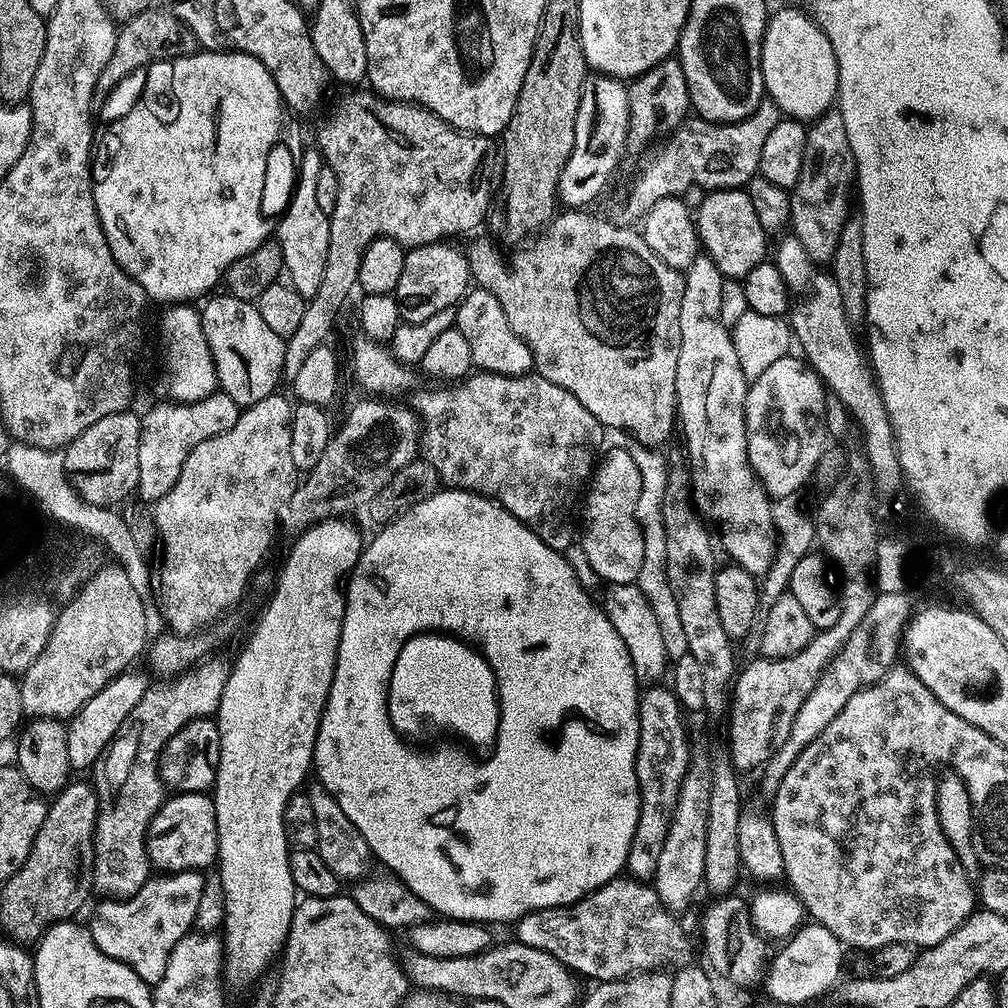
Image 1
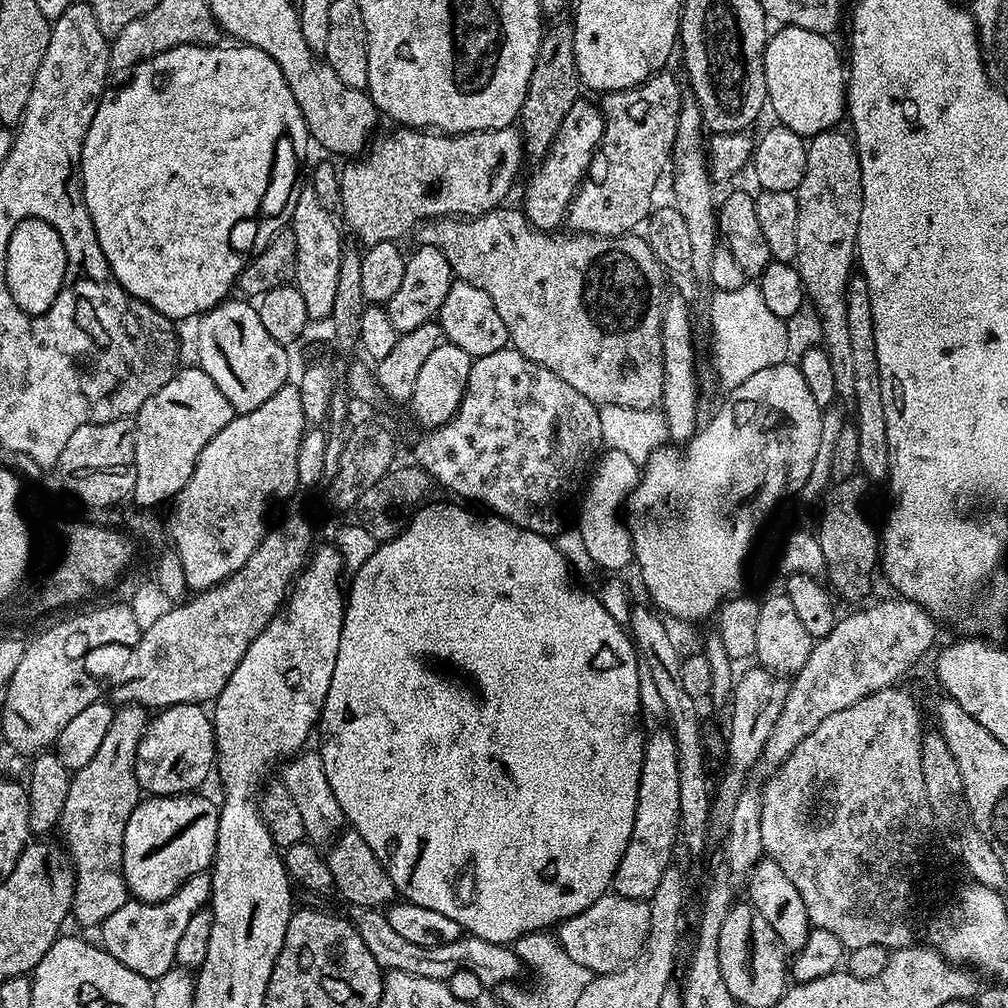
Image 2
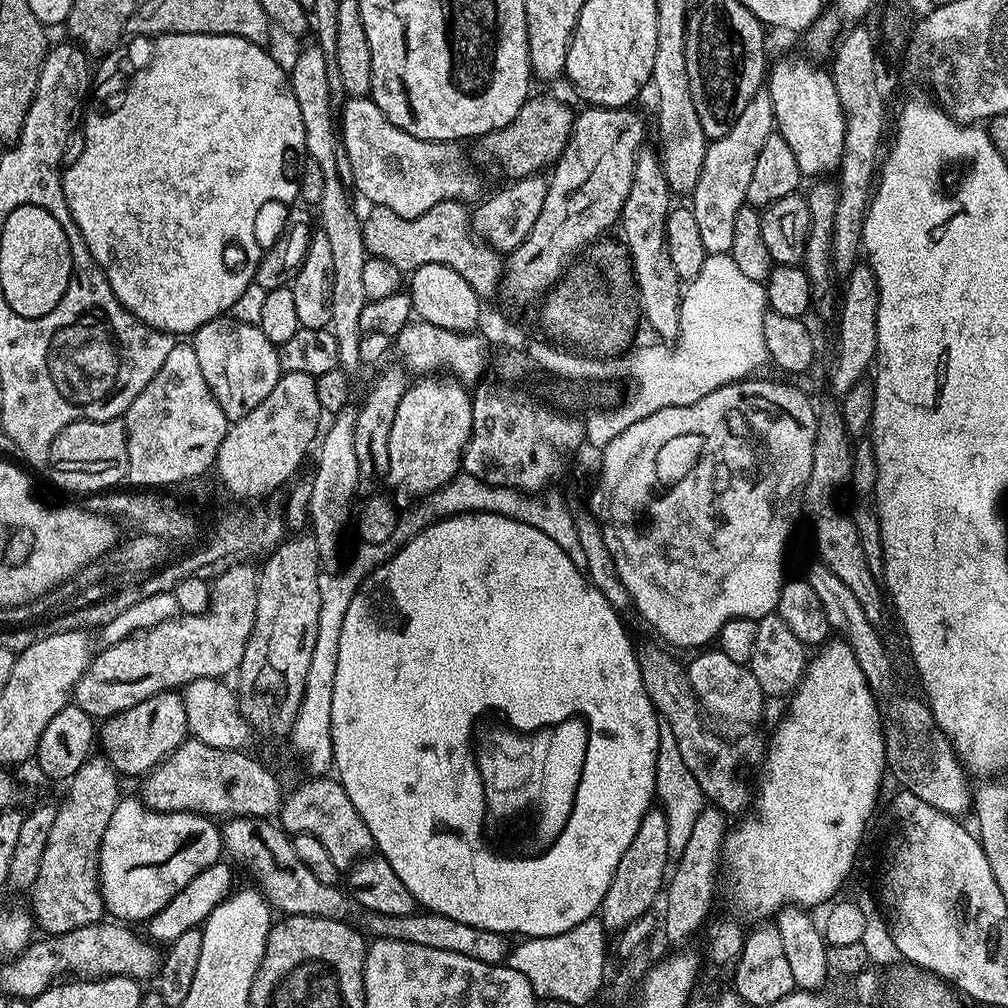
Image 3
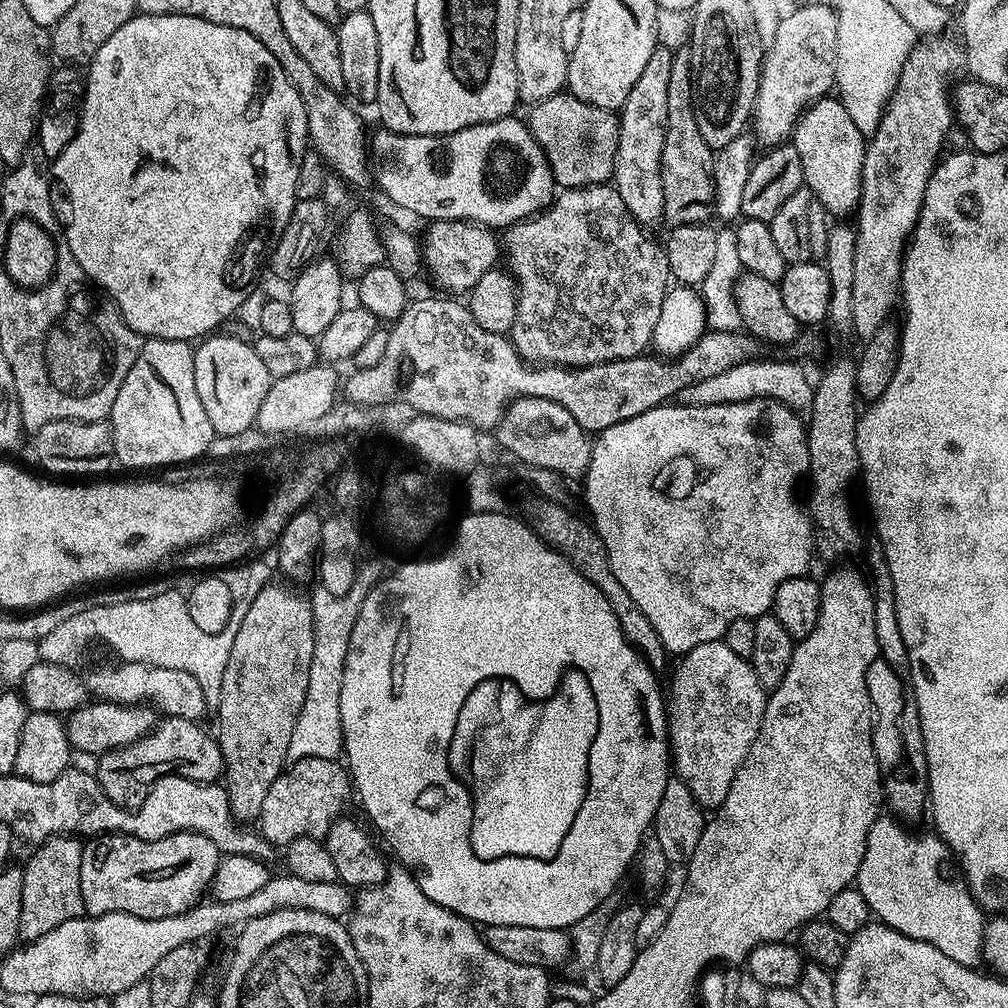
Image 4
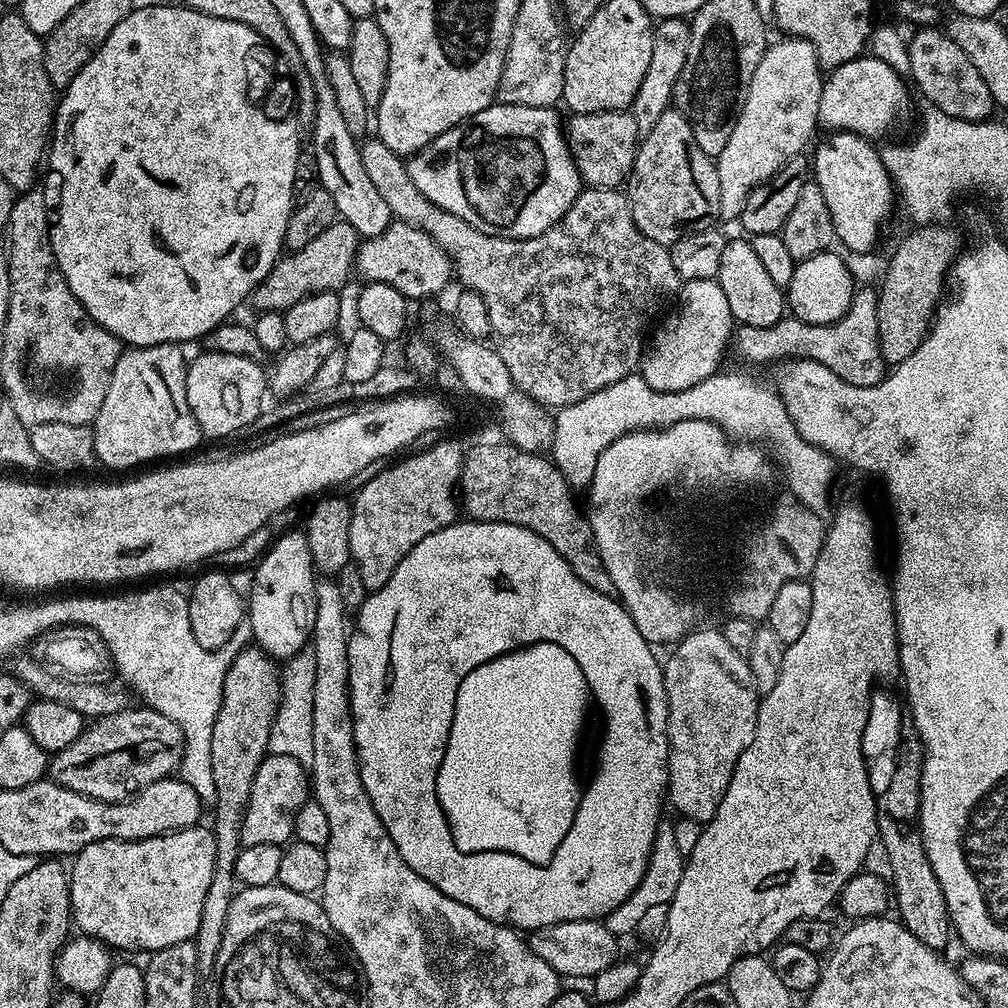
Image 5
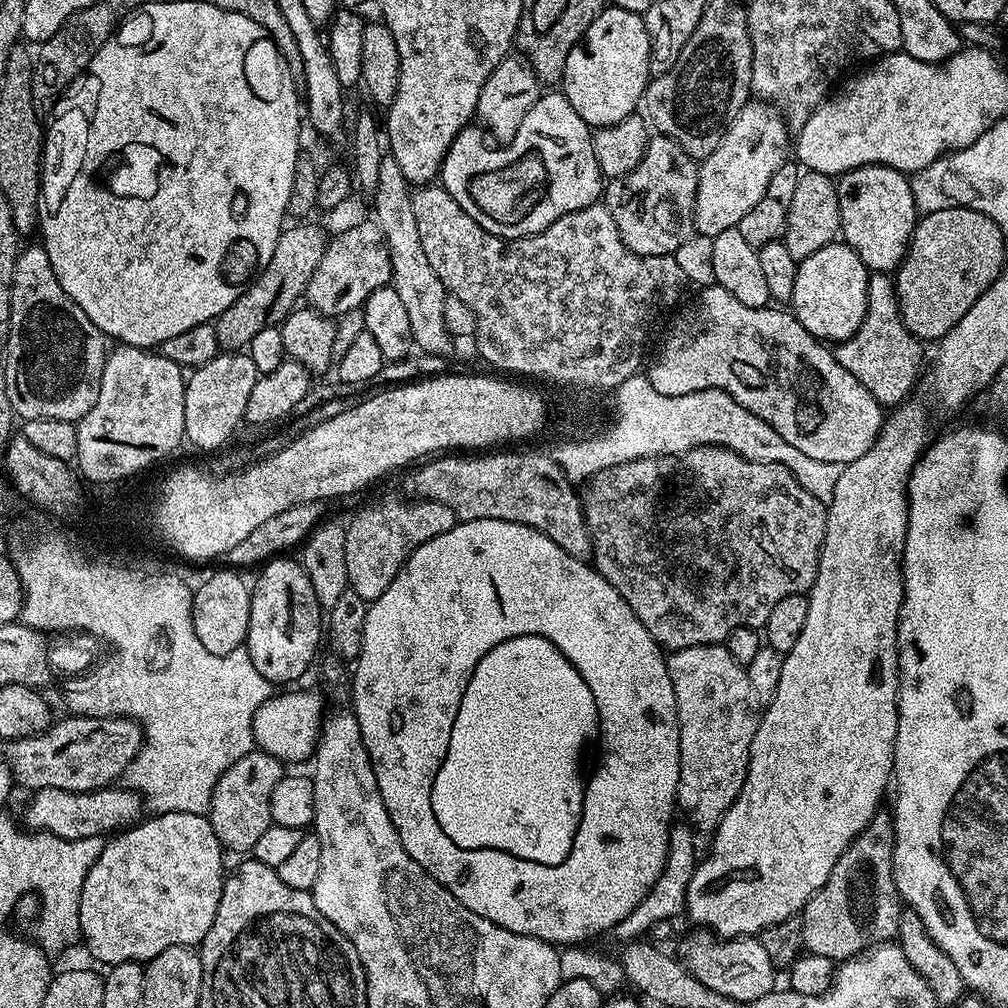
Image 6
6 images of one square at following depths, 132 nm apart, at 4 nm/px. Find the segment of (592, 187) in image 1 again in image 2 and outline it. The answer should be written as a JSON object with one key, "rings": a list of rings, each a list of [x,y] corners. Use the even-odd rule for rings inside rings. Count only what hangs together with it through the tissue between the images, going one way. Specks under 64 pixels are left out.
{"rings":[[[581,98],[570,106],[570,114],[562,118],[562,126],[558,134],[554,134],[554,142],[547,156],[539,161],[540,169],[528,180],[528,189],[524,192],[522,211],[528,223],[537,232],[555,233],[559,224],[565,223],[568,207],[579,190],[581,182],[588,174],[592,156],[604,133],[604,116],[599,107],[587,98]]]}

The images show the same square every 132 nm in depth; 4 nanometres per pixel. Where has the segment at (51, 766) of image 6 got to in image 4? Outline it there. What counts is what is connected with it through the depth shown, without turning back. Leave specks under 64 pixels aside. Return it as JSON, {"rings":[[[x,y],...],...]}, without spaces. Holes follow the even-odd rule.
{"rings":[[[170,716],[161,719],[152,731],[147,732],[142,738],[138,738],[133,744],[127,744],[125,748],[116,748],[113,752],[106,752],[99,757],[94,775],[106,798],[110,798],[119,808],[137,809],[143,804],[146,794],[152,783],[162,779],[163,776],[181,776],[190,778],[194,782],[211,784],[219,781],[224,774],[224,759],[219,744],[216,743],[215,735],[206,733],[200,729],[201,725],[195,720]]]}

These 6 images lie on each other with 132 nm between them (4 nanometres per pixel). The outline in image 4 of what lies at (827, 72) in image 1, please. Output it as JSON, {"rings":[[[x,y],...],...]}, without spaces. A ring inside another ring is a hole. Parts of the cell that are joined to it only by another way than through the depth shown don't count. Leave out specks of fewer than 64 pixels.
{"rings":[[[821,98],[809,104],[796,123],[794,143],[798,158],[802,158],[804,187],[822,202],[829,217],[844,218],[847,212],[855,213],[860,205],[866,137],[854,126],[843,102],[839,98]]]}

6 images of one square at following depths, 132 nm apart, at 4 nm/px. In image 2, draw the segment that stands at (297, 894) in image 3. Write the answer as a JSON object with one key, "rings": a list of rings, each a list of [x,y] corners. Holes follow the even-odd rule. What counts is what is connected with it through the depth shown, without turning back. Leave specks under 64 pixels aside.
{"rings":[[[353,907],[351,911],[352,925],[358,930],[358,934],[362,934],[362,942],[366,942],[374,962],[378,962],[378,966],[385,973],[405,972],[420,978],[448,982],[451,981],[451,976],[456,976],[459,972],[469,972],[484,984],[501,986],[508,981],[515,981],[516,975],[522,971],[521,960],[509,945],[486,942],[477,936],[464,934],[460,939],[446,942],[442,946],[417,946],[416,943],[401,938],[390,927],[388,917],[381,909]]]}

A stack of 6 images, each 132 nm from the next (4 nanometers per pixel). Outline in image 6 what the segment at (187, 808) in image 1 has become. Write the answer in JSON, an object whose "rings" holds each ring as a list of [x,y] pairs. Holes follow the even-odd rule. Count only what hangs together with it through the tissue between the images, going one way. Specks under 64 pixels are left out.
{"rings":[[[161,812],[149,817],[149,820],[141,819],[113,835],[105,843],[102,854],[98,854],[94,866],[90,866],[86,882],[82,882],[82,940],[88,943],[89,954],[101,960],[104,966],[147,962],[175,944],[199,945],[206,938],[210,926],[214,926],[214,914],[218,914],[218,902],[226,879],[226,852],[221,848],[207,815]]]}

